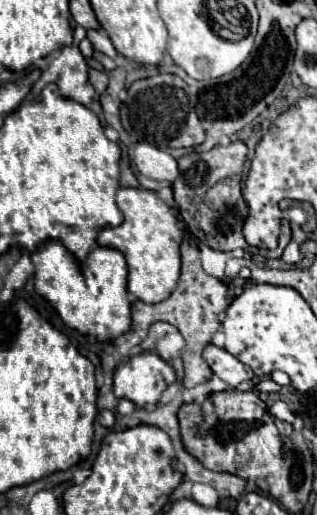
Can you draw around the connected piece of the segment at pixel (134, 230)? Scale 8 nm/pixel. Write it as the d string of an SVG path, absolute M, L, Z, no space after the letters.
M120 188L116 192L116 204L124 216L124 222L116 228L106 228L98 234L98 244L116 248L128 262L128 290L146 304L166 300L178 284L181 256L180 244L185 231L176 226L176 216L170 206L154 192L144 188Z

